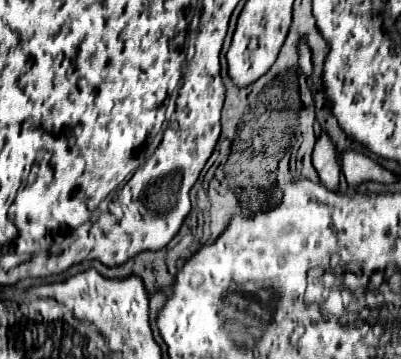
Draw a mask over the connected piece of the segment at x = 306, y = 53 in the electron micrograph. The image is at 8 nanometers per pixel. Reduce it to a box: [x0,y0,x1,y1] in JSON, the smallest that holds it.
[299,40,311,76]

